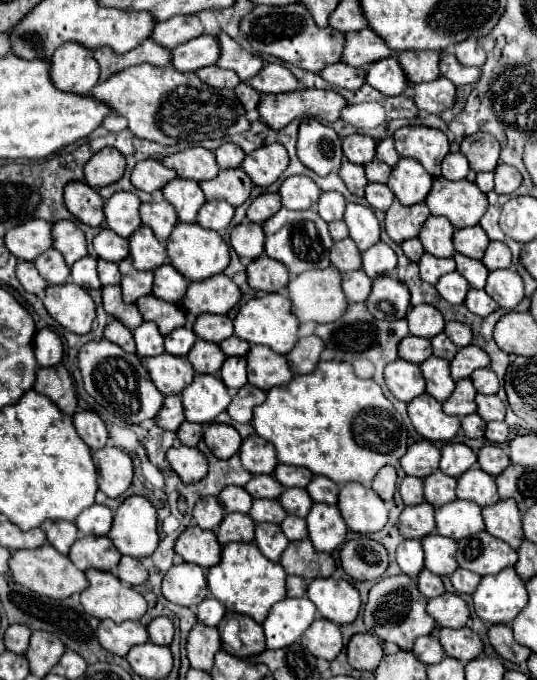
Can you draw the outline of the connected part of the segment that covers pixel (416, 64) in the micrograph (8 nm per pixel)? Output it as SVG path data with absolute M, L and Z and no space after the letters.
M400 51L398 61L408 75L410 83L434 81L440 77L440 55L438 53L420 53L420 51Z

